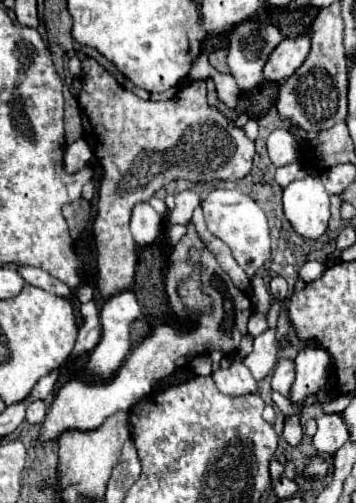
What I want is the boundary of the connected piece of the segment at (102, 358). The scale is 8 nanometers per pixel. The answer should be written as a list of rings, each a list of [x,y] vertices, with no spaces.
[[[124,291],[118,293],[116,297],[110,297],[102,311],[100,311],[100,323],[104,323],[104,339],[96,345],[96,349],[90,353],[90,359],[86,363],[86,375],[88,381],[110,381],[114,377],[114,373],[120,369],[120,365],[126,361],[126,357],[130,355],[130,325],[142,317],[138,299],[132,291]]]

